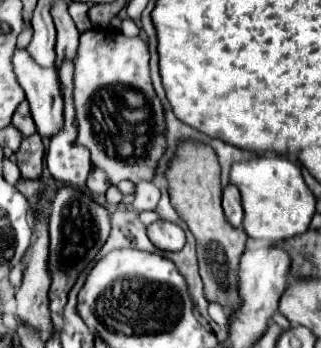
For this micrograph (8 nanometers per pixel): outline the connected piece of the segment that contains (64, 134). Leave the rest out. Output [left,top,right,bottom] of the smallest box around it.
[47,60,91,190]

